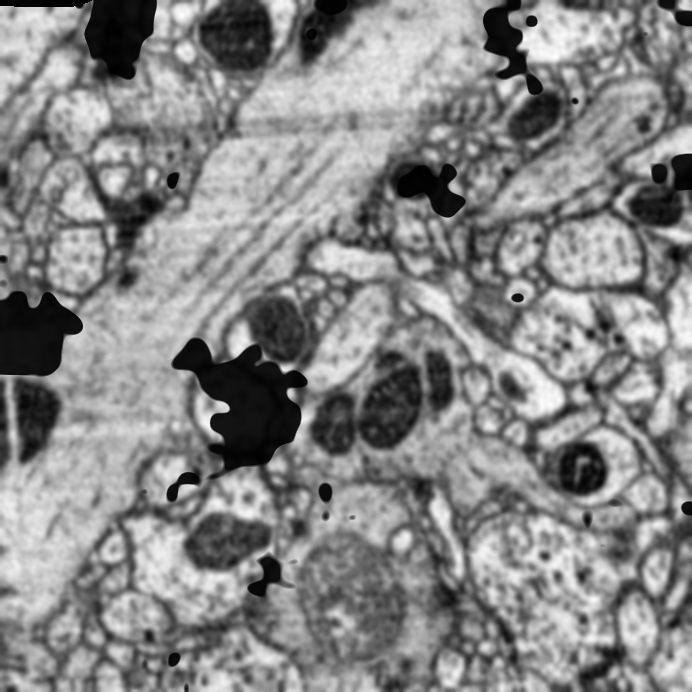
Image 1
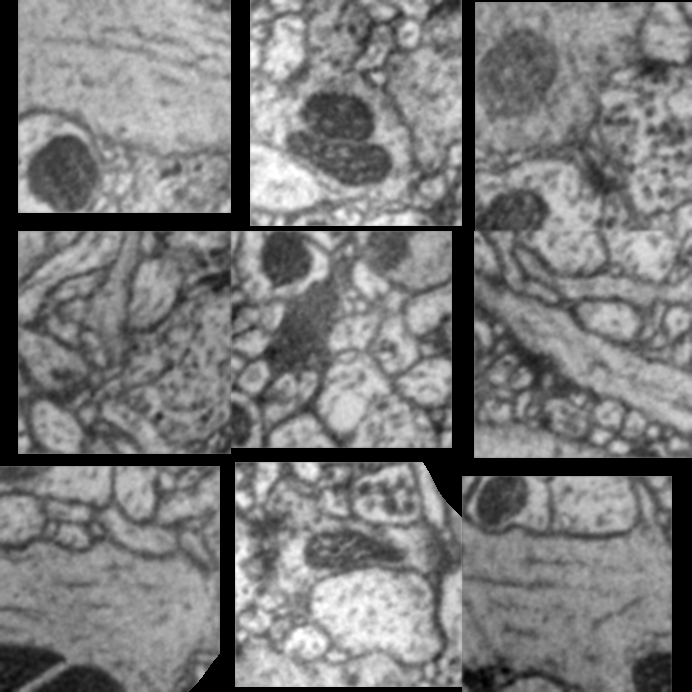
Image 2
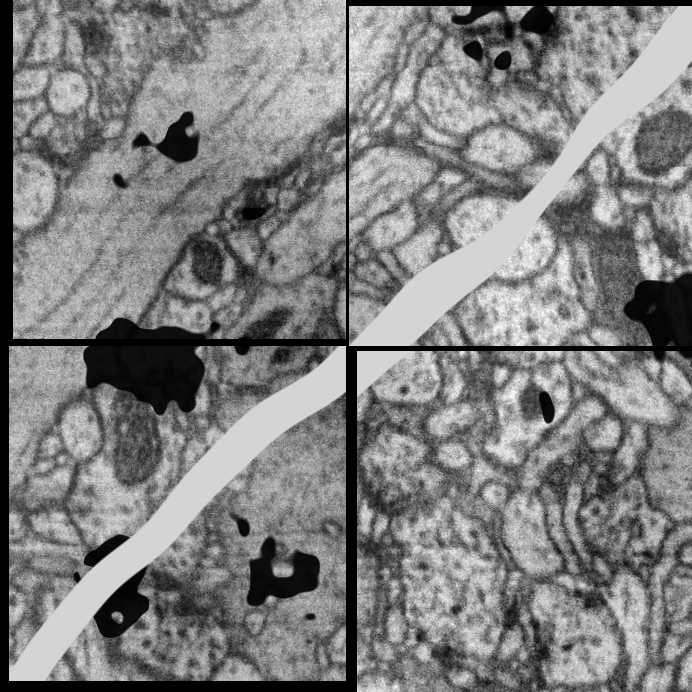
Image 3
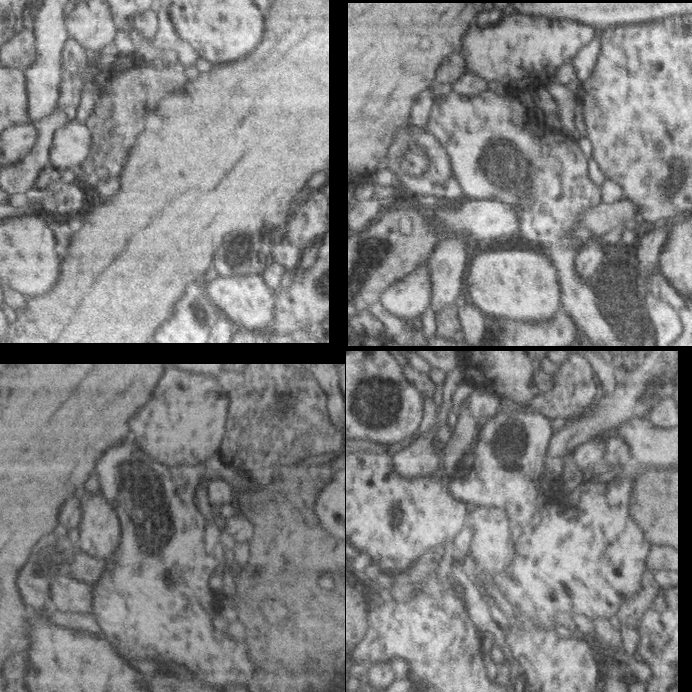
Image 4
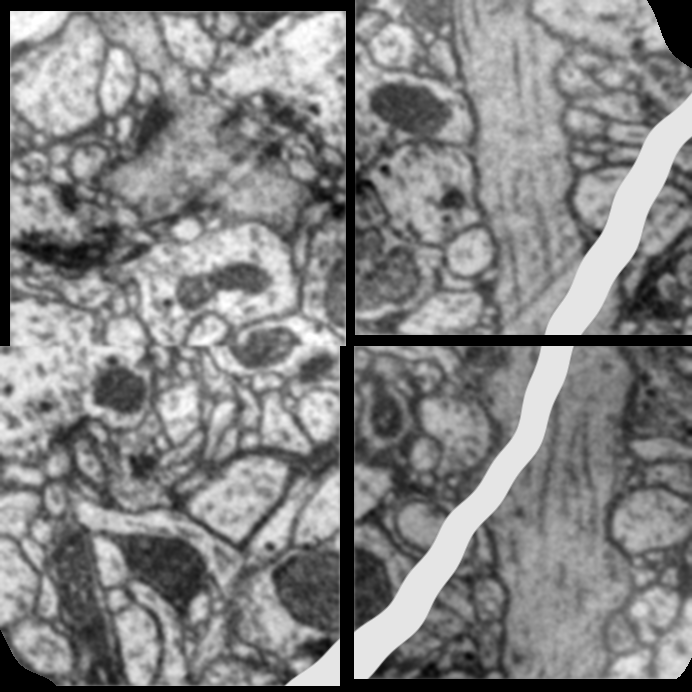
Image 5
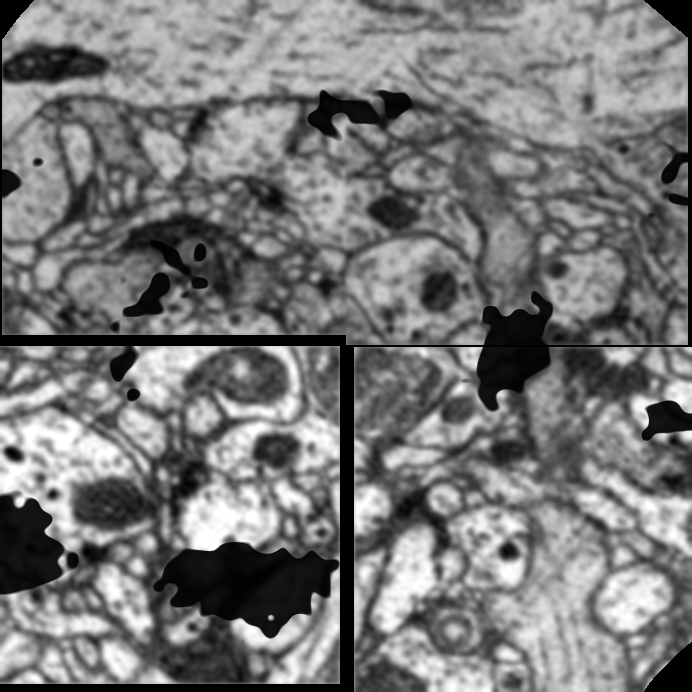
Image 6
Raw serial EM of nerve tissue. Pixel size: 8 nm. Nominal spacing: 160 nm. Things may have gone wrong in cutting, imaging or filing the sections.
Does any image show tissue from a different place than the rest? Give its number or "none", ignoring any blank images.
none

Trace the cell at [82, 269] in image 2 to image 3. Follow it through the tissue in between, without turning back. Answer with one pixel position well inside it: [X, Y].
[630, 598]

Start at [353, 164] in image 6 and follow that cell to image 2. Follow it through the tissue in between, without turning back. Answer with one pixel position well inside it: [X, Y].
[15, 517]

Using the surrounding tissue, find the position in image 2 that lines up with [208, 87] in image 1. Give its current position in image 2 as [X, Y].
[124, 180]

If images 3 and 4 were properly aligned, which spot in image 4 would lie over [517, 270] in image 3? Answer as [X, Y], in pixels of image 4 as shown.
[524, 302]

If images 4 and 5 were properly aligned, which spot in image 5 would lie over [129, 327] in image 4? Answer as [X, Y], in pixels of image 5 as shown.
[499, 218]

